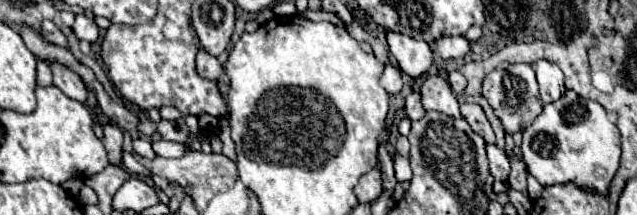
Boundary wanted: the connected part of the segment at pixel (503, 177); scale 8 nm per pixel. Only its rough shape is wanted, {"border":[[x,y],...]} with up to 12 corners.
{"border":[[487,146],[489,172],[509,192],[511,164],[505,150]]}

